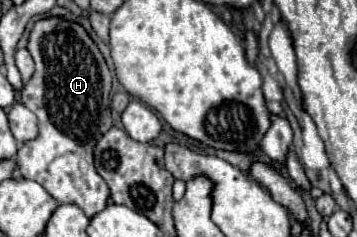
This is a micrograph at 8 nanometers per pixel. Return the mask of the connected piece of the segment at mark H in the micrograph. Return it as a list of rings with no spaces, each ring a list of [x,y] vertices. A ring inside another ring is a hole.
[[[44,17],[34,23],[28,45],[36,71],[26,81],[22,89],[22,103],[36,113],[38,117],[38,137],[20,145],[16,153],[16,167],[24,179],[32,179],[40,183],[58,203],[74,203],[78,205],[86,217],[94,217],[108,205],[110,189],[106,181],[96,173],[94,167],[94,145],[98,139],[112,127],[110,117],[110,87],[112,87],[112,73],[96,47],[90,39],[86,29],[76,21],[66,21],[62,17]]]

